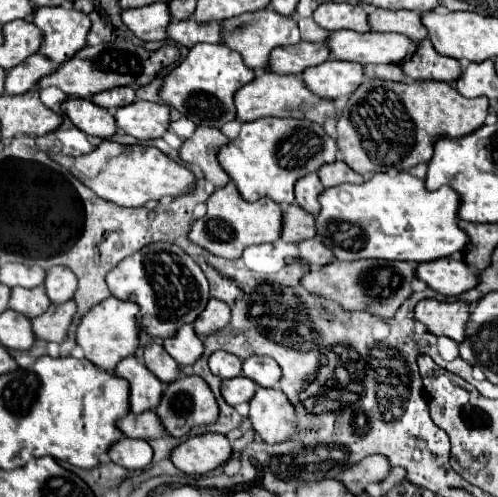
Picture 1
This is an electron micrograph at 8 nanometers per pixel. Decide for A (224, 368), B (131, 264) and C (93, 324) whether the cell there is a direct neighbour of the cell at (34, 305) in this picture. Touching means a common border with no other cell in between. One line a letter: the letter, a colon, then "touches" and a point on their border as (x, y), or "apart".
A: apart
B: apart
C: apart

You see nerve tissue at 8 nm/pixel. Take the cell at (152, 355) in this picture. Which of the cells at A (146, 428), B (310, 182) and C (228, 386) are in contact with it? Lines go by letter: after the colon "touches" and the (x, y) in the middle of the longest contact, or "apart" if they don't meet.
A: apart
B: apart
C: apart

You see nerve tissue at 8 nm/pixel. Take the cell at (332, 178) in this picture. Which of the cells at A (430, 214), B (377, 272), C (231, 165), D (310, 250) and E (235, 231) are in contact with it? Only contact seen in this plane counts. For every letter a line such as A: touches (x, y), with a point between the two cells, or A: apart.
A: touches (345, 183)
B: apart
C: touches (327, 164)
D: apart
E: apart

